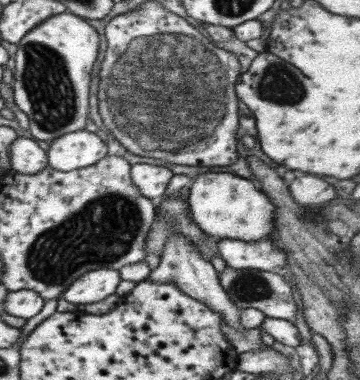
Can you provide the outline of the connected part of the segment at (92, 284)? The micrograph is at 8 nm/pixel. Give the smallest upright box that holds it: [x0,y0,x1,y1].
[62,268,121,304]

